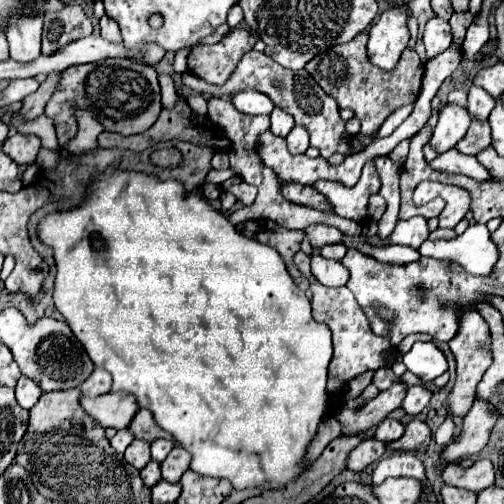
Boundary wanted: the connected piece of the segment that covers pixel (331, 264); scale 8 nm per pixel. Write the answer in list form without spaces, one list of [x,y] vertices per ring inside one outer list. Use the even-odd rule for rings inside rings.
[[[315,252],[311,258],[311,272],[323,286],[331,288],[341,288],[349,280],[349,272],[339,260],[327,260],[319,252]]]

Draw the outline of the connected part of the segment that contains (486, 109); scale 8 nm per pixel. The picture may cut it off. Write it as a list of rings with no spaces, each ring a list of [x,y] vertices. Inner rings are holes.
[[[472,85],[468,92],[467,110],[475,120],[487,120],[497,104],[495,98],[485,90]]]

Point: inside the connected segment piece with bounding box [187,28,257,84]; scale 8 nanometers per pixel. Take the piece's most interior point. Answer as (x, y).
(214, 63)

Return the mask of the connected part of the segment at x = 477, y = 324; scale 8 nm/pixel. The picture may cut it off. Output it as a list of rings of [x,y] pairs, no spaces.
[[[459,308],[459,332],[449,340],[449,348],[457,360],[457,378],[447,396],[447,404],[453,416],[465,416],[471,410],[475,400],[475,388],[483,378],[483,372],[491,366],[491,348],[487,348],[487,336],[489,328],[481,314],[469,308]]]

